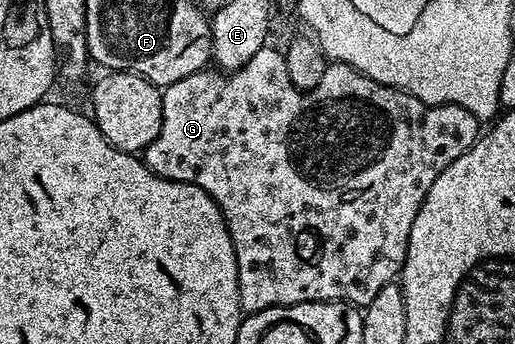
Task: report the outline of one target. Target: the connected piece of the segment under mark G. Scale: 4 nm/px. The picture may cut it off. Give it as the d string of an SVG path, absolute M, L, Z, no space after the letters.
M273 45L262 47L260 53L255 53L250 61L235 71L223 73L218 69L210 70L192 73L162 91L162 124L160 133L156 133L156 141L146 146L146 167L165 179L196 185L204 189L208 197L212 197L234 242L238 292L243 312L253 313L269 307L291 307L297 303L340 302L359 309L366 308L372 297L376 297L376 293L384 289L384 285L399 278L406 260L412 221L416 221L416 213L420 213L420 205L424 197L428 197L432 181L436 181L436 177L440 177L440 173L444 173L444 169L448 169L448 165L452 165L452 161L456 161L456 157L460 157L478 139L480 120L460 105L421 103L415 95L372 81L347 63L327 62L324 77L320 77L320 85L316 85L316 89L311 91L301 91L296 89L296 85L292 85L288 77L285 54L279 48L277 51Z

